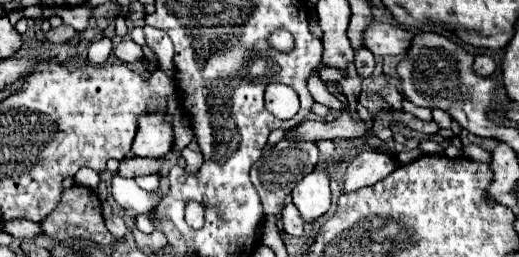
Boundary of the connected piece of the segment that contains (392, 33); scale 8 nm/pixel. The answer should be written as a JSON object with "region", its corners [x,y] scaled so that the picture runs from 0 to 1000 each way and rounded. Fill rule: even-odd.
{"region":[[[717,66],[713,97],[701,128],[701,175],[717,198],[721,222],[744,214],[771,214],[778,206],[782,175],[790,175],[794,128],[778,105],[759,105],[751,89],[736,89]]]}

